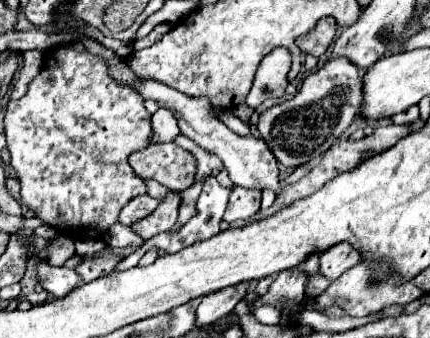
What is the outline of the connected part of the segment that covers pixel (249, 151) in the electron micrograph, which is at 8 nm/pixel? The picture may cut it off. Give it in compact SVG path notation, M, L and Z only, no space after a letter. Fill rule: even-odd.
M79 36L79 42L95 56L103 56L103 60L107 60L109 64L109 76L115 78L115 82L119 84L125 84L125 86L131 86L135 92L139 92L139 96L143 100L155 100L161 108L167 108L175 114L177 118L177 124L181 128L181 134L185 134L187 138L191 138L195 144L199 144L201 148L205 148L207 152L213 152L217 154L227 172L229 172L229 178L235 186L245 186L245 188L259 188L263 190L265 186L267 188L273 188L275 194L281 192L279 188L279 170L277 170L277 160L275 156L271 154L271 150L267 148L265 140L261 138L253 138L253 136L237 136L235 132L231 132L211 110L211 104L207 102L207 98L189 98L184 102L182 93L157 82L157 80L147 80L147 78L137 78L135 72L131 72L131 68L127 66L125 60L121 60L113 50L105 48L103 44L99 44L97 40L91 40L91 38L85 38L85 36Z

